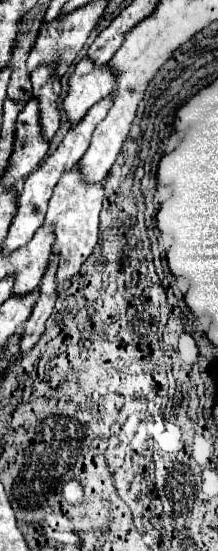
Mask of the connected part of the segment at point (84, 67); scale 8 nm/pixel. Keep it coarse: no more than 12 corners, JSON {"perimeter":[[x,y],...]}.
{"perimeter":[[80,59],[62,99],[74,127],[114,85],[106,67]]}

